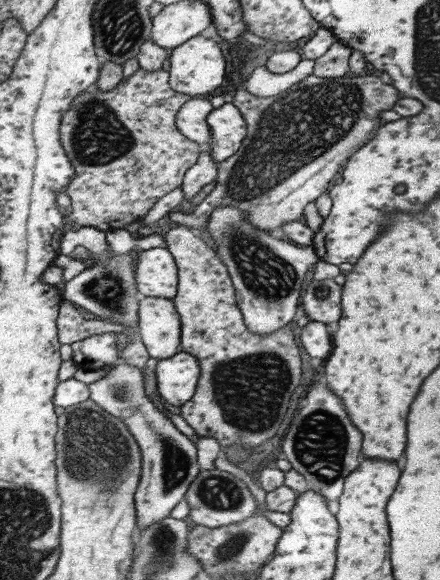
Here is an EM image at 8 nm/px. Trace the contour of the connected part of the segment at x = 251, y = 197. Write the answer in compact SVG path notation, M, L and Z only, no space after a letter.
M308 75L301 83L289 86L285 91L271 97L255 97L248 93L242 82L237 86L232 99L233 105L244 119L246 134L240 148L232 156L217 164L215 186L194 207L191 213L170 212L169 220L195 231L215 249L206 233L206 223L214 207L236 207L246 215L246 221L256 229L279 234L284 223L298 221L303 215L303 207L325 194L327 182L333 179L343 161L352 156L362 145L372 140L382 126L380 113L391 111L399 99L398 91L372 75L345 75L327 79Z

